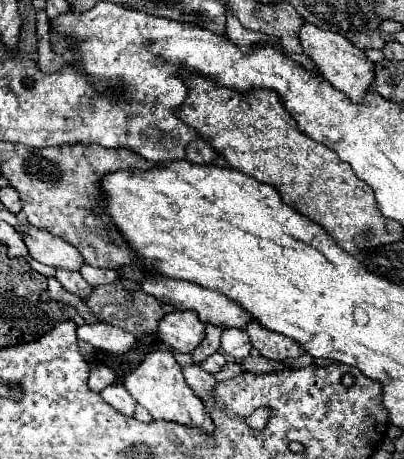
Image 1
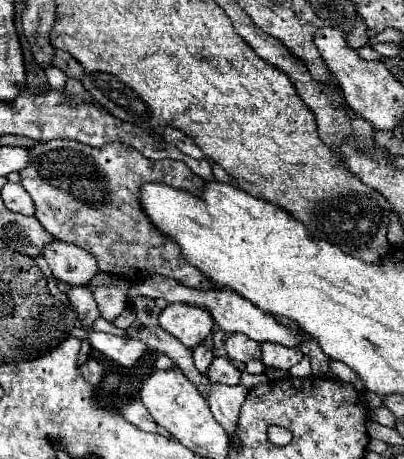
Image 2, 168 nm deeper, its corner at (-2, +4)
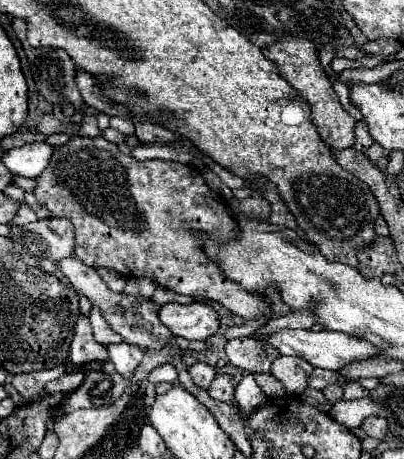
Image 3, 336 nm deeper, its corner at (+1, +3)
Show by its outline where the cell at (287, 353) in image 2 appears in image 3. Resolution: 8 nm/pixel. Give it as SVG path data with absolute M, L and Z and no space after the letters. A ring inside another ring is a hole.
M279 355L273 365L271 365L271 375L275 379L279 379L287 393L295 393L295 395L301 395L305 389L307 389L307 379L311 375L313 367L311 363L299 359L299 357L285 357L285 355Z

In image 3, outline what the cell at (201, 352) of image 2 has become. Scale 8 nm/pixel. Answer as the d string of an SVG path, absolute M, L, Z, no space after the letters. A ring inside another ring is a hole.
M197 361L197 363L193 363L193 365L189 367L189 375L193 377L193 381L195 381L199 387L207 389L207 387L211 385L211 379L215 377L215 369L213 369L211 365L203 363L203 361Z

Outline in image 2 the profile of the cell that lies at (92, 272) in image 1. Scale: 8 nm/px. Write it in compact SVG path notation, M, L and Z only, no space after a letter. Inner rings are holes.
M100 272L98 276L92 278L90 282L94 286L92 294L98 304L100 316L108 322L114 322L126 308L126 292L128 292L128 282L124 280L124 286L120 280L112 280L110 274Z

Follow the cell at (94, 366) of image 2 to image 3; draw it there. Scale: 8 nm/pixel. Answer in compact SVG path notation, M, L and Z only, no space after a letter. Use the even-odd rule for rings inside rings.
M77 369L77 371L73 371L73 373L67 373L67 375L59 377L57 381L47 383L45 391L47 391L47 393L55 393L55 391L63 391L63 393L67 391L67 393L71 393L71 391L75 391L75 389L83 383L83 379L85 379L83 369Z

